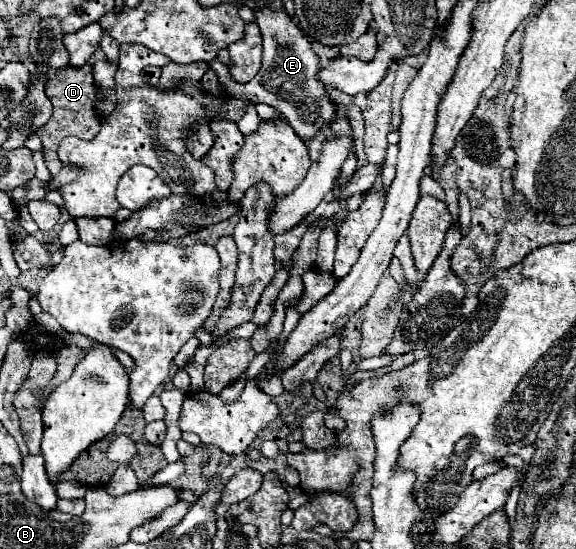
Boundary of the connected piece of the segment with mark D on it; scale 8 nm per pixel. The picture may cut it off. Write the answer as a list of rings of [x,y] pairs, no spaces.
[[[88,63],[82,65],[82,67],[62,69],[56,77],[52,77],[46,83],[46,95],[50,97],[50,101],[54,105],[54,113],[52,113],[50,121],[44,127],[40,127],[36,133],[42,139],[42,145],[44,145],[42,153],[44,153],[44,159],[46,159],[46,167],[50,169],[52,175],[58,175],[58,169],[60,169],[56,149],[58,149],[58,143],[64,137],[74,135],[74,137],[80,137],[80,139],[94,139],[98,135],[100,125],[102,125],[102,117],[94,109],[96,91],[98,91],[98,87],[92,79],[92,67]]]

